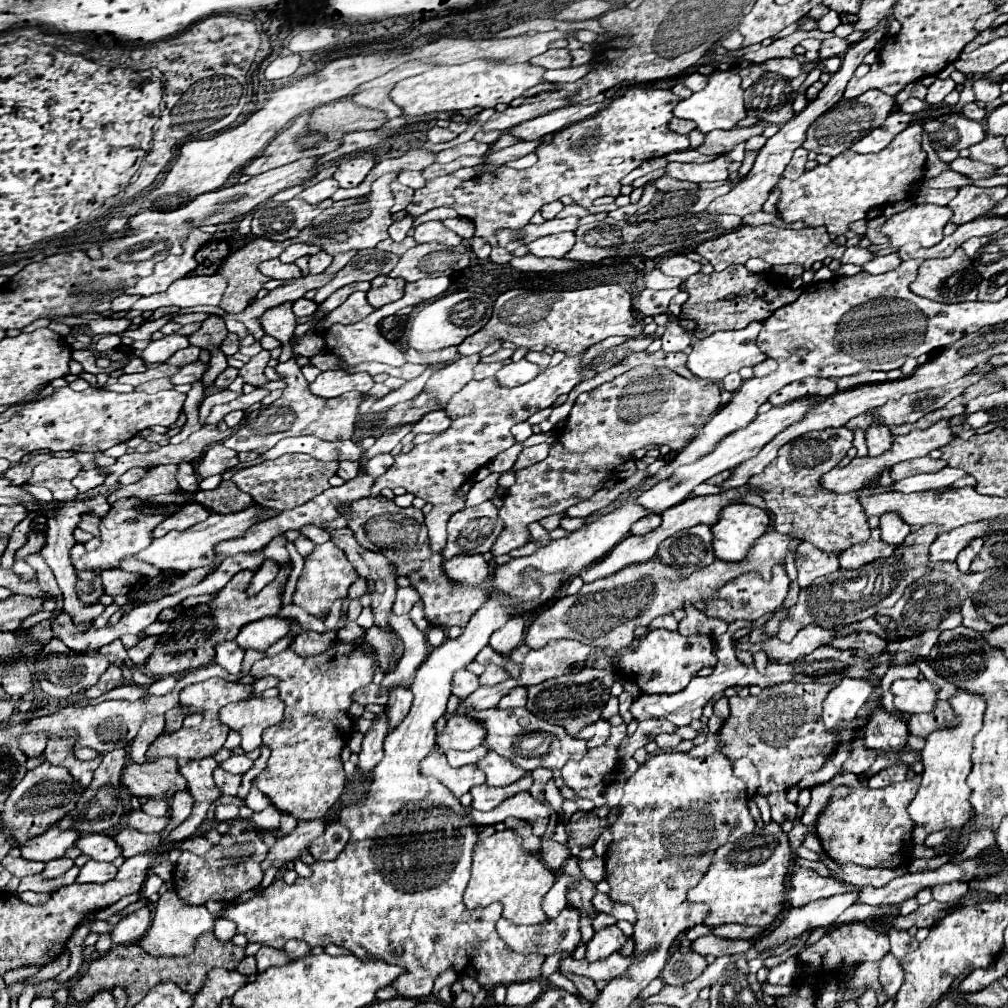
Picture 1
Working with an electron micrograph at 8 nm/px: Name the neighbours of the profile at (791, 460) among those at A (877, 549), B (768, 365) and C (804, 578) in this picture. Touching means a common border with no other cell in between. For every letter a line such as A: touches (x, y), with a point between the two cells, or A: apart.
A: touches (856, 543)
B: apart
C: touches (818, 547)

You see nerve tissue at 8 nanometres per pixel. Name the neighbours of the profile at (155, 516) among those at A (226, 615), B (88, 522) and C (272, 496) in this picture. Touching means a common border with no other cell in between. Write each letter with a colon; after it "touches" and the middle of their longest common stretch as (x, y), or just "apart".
A: apart
B: touches (98, 527)
C: apart

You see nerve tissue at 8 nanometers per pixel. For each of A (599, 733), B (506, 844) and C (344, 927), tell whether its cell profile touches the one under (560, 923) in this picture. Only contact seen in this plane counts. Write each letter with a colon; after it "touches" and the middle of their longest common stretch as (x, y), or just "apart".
A: apart
B: touches (521, 924)
C: touches (510, 946)

